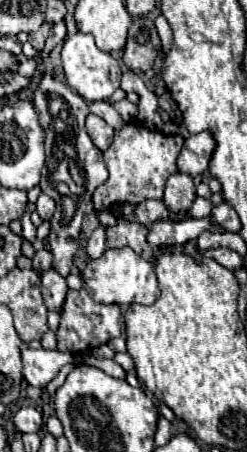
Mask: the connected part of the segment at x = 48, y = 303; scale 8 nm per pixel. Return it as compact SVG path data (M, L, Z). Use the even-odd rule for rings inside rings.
M49 269L41 275L41 295L43 295L43 303L49 311L57 311L61 313L61 307L63 307L63 301L65 301L65 295L67 295L67 283L65 279L55 271L55 269Z

